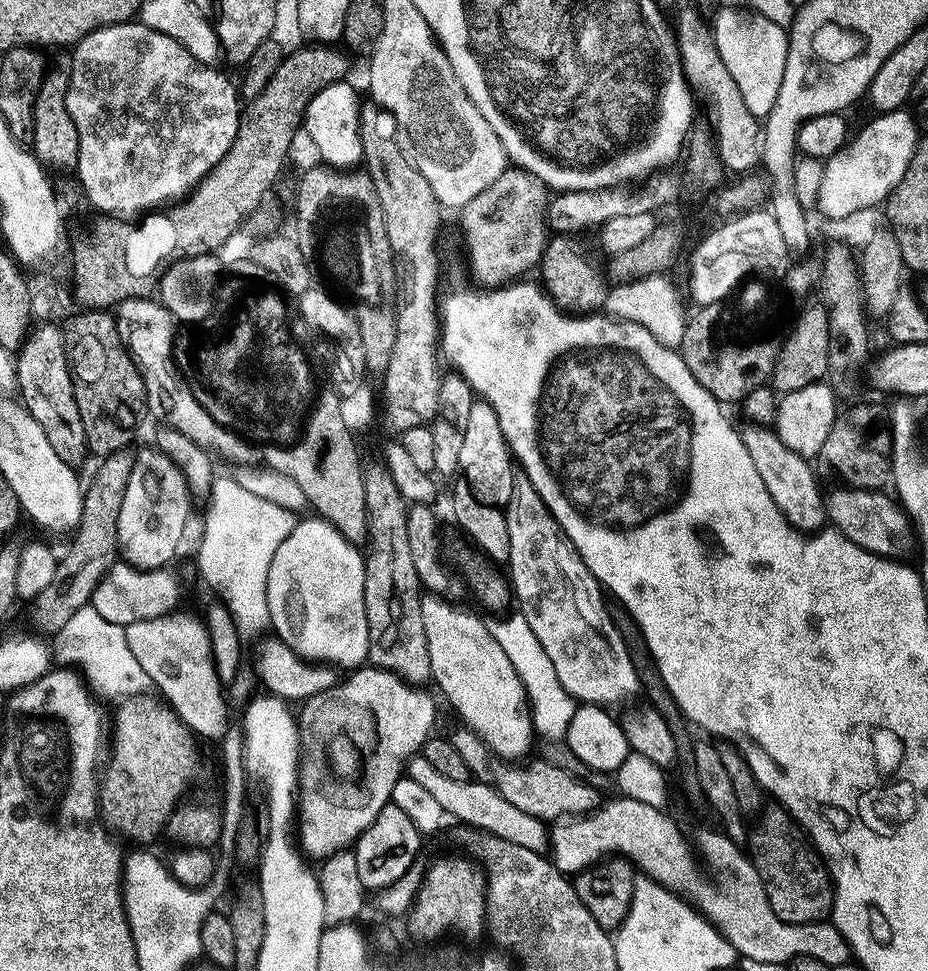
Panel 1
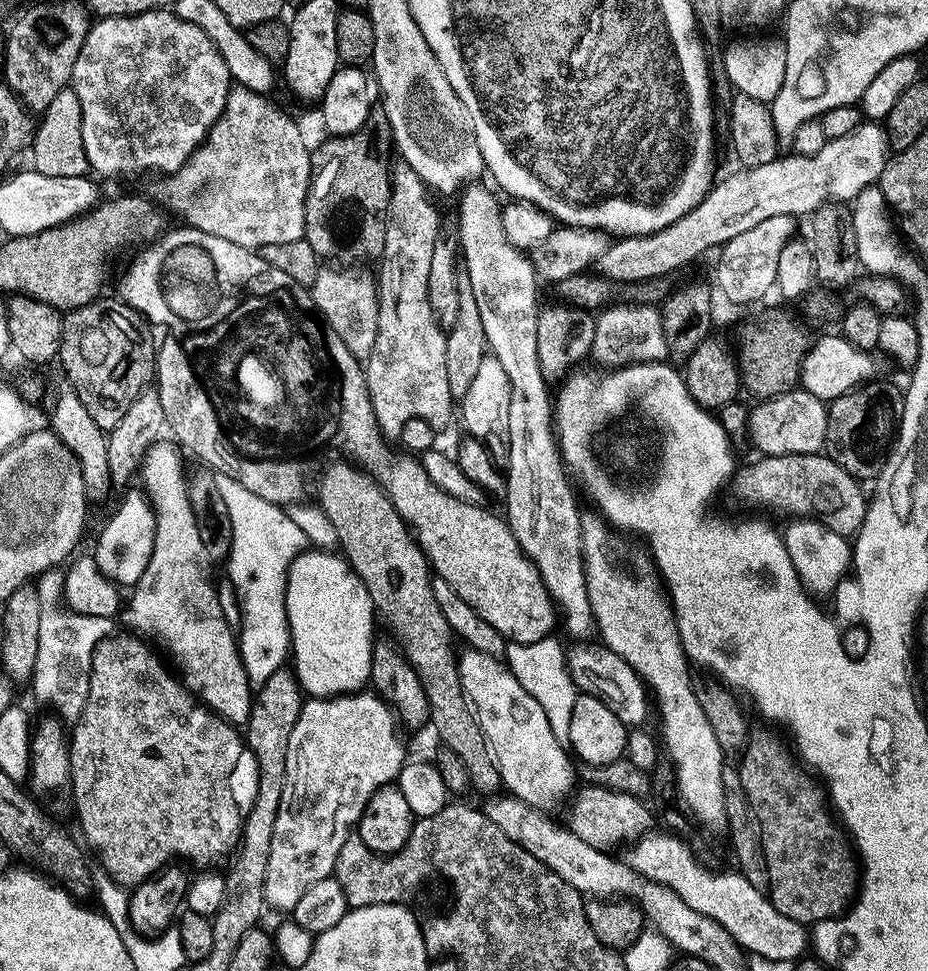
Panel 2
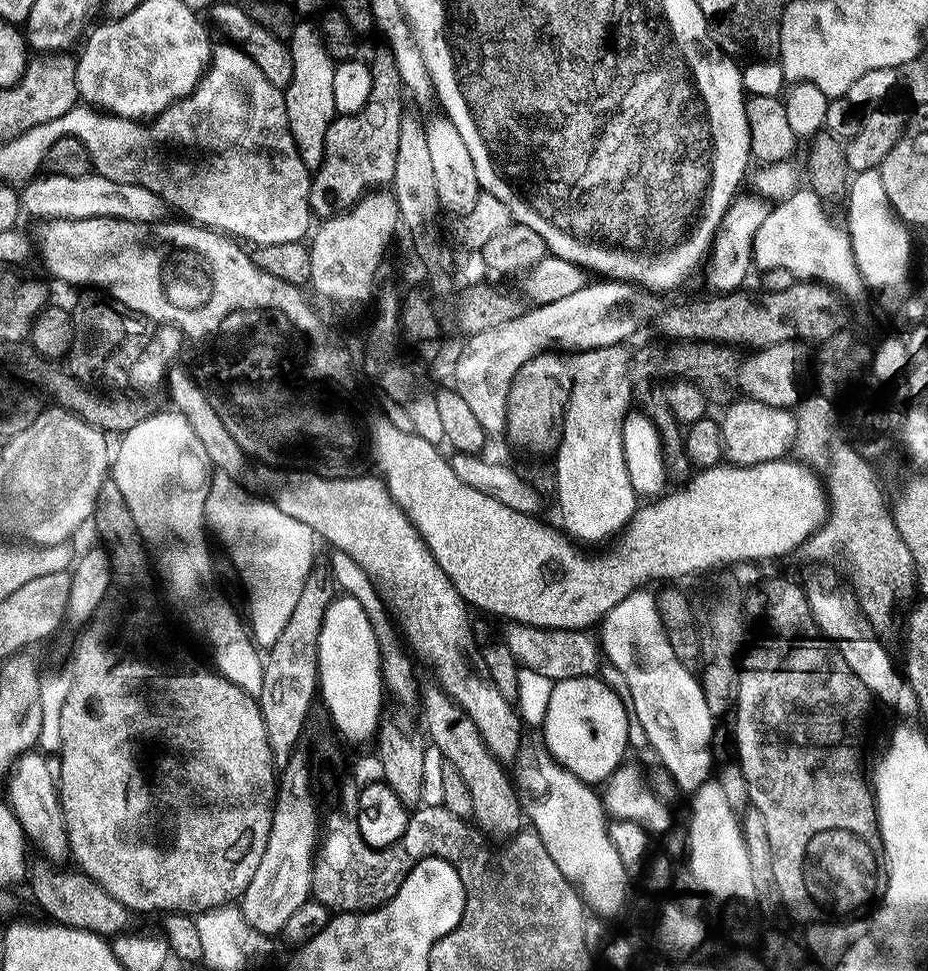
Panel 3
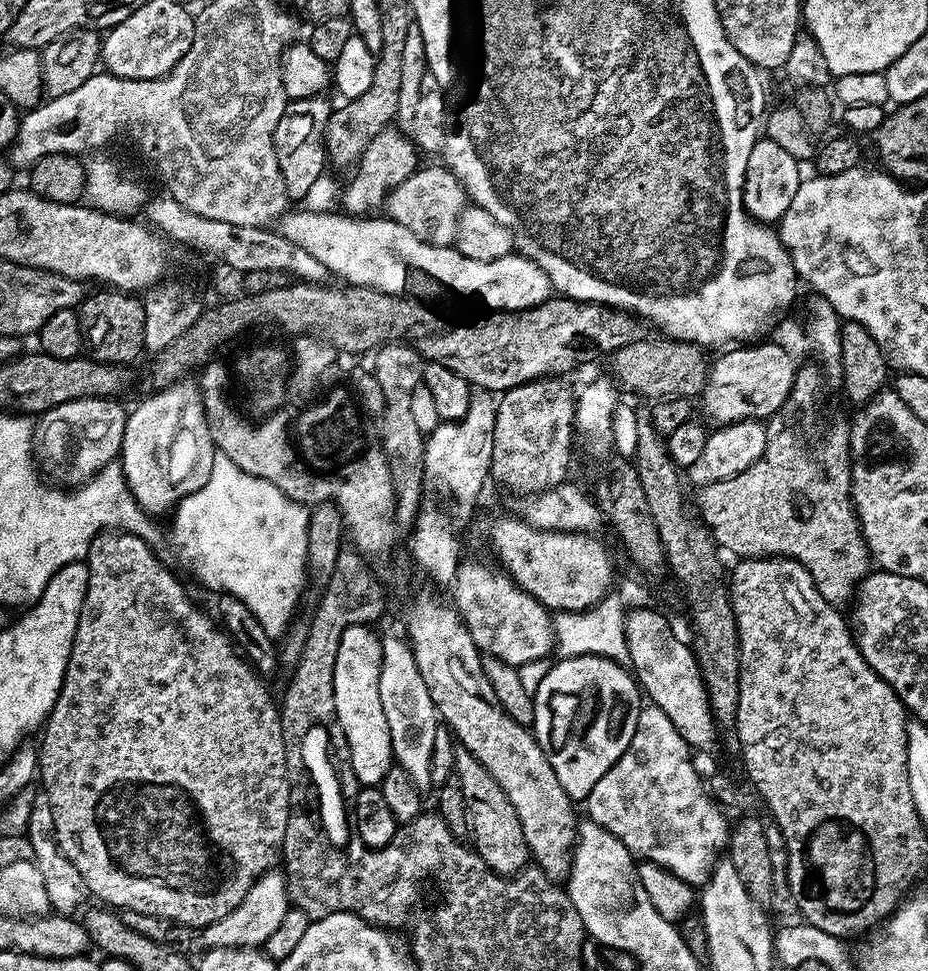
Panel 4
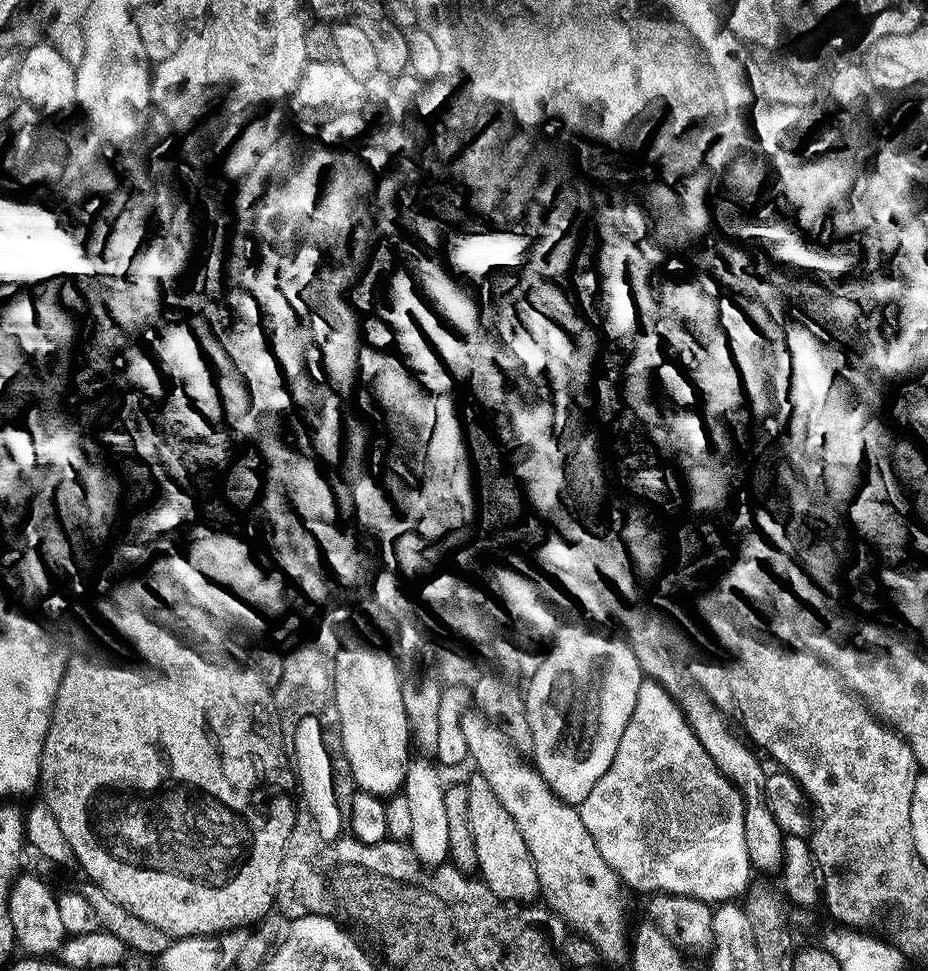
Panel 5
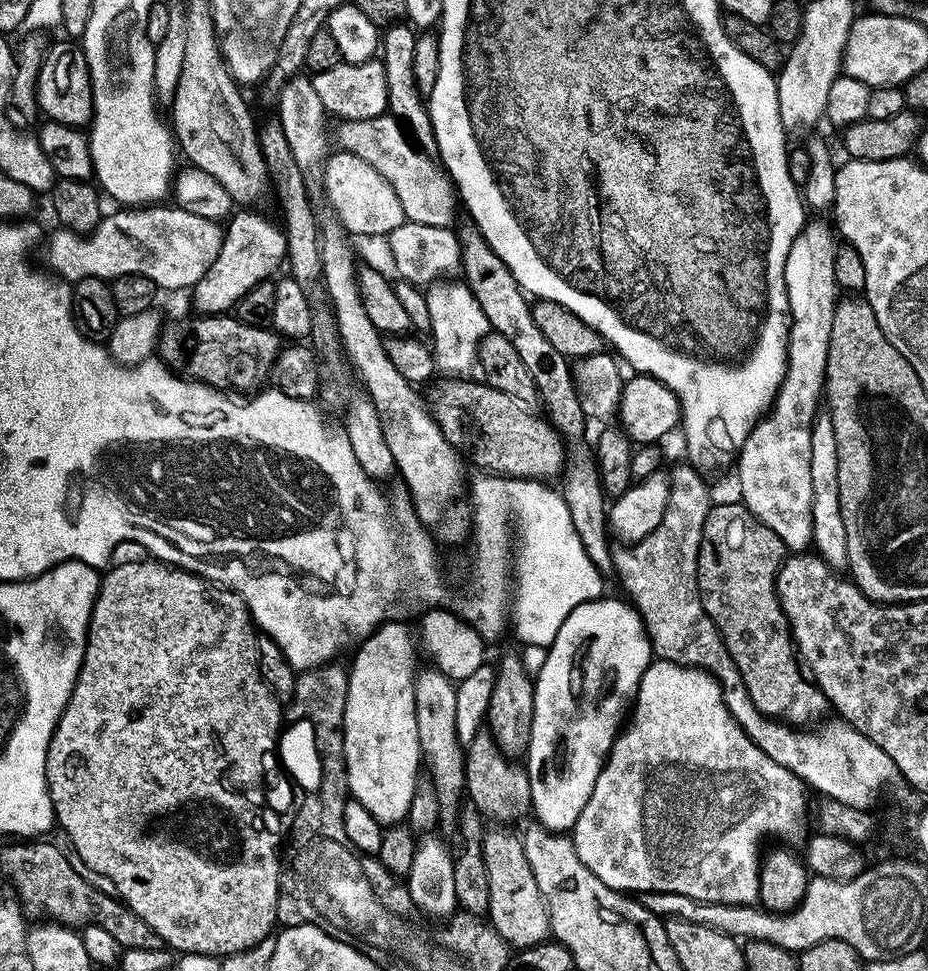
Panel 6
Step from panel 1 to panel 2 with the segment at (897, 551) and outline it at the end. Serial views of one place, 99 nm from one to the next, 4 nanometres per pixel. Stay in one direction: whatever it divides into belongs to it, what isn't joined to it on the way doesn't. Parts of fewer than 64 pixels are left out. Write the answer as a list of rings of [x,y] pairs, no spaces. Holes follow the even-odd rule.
[[[823,453],[786,457],[764,456],[758,460],[760,461],[752,466],[743,465],[733,477],[732,490],[735,490],[738,499],[751,502],[756,508],[788,512],[792,518],[808,518],[814,515],[835,534],[847,538],[855,537],[863,528],[870,503],[867,493],[864,494],[863,485],[842,469],[842,466],[838,466],[830,456]]]

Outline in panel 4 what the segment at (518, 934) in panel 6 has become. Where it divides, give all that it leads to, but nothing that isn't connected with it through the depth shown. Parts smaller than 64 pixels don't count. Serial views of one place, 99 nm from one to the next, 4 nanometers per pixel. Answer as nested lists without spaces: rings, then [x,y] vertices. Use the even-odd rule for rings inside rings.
[[[457,747],[456,750],[454,776],[459,780],[462,794],[466,798],[466,818],[468,819],[471,847],[484,859],[486,866],[490,866],[490,870],[494,870],[498,876],[511,878],[523,872],[530,864],[528,843],[526,834],[522,834],[522,818],[518,818],[518,810],[514,810],[514,802],[510,802],[506,790],[502,790],[500,783],[494,779],[494,774],[490,774],[490,770],[486,770],[486,766],[482,766],[482,762],[478,762],[474,754],[470,754],[470,750],[462,747]]]

